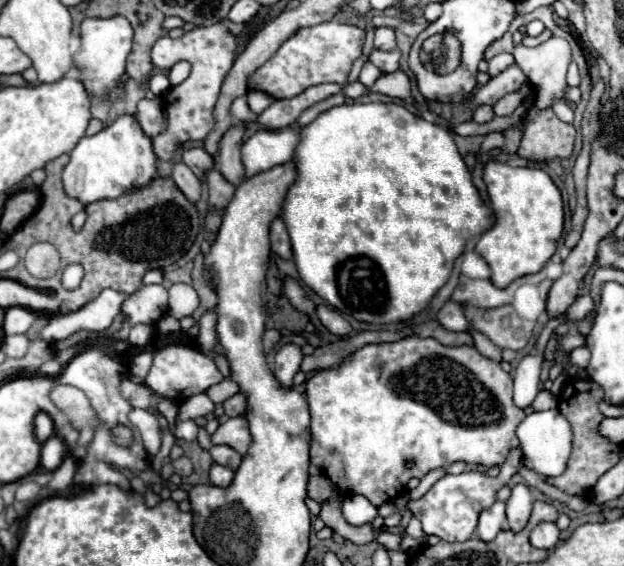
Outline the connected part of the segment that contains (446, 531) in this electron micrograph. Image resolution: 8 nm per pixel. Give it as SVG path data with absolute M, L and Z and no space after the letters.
M513 449L509 457L505 459L505 463L501 465L501 473L497 477L487 477L479 471L465 471L461 475L445 475L421 499L409 501L409 509L421 521L425 535L437 535L445 541L465 541L473 535L481 509L487 509L489 505L493 505L497 489L507 485L511 475L517 473L519 465L523 465L523 453L521 449Z

